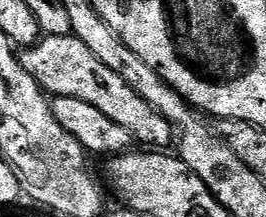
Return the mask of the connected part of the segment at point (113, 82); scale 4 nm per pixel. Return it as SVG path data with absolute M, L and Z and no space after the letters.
M74 36L44 37L34 46L24 49L21 61L25 72L37 80L37 84L48 95L60 98L73 96L73 100L85 100L85 104L93 104L93 108L105 112L109 120L121 124L125 132L129 132L136 143L144 142L147 148L167 148L173 142L173 127L169 119L157 108L149 105L141 95L133 90L125 79L117 76L113 68L101 64L81 40Z

